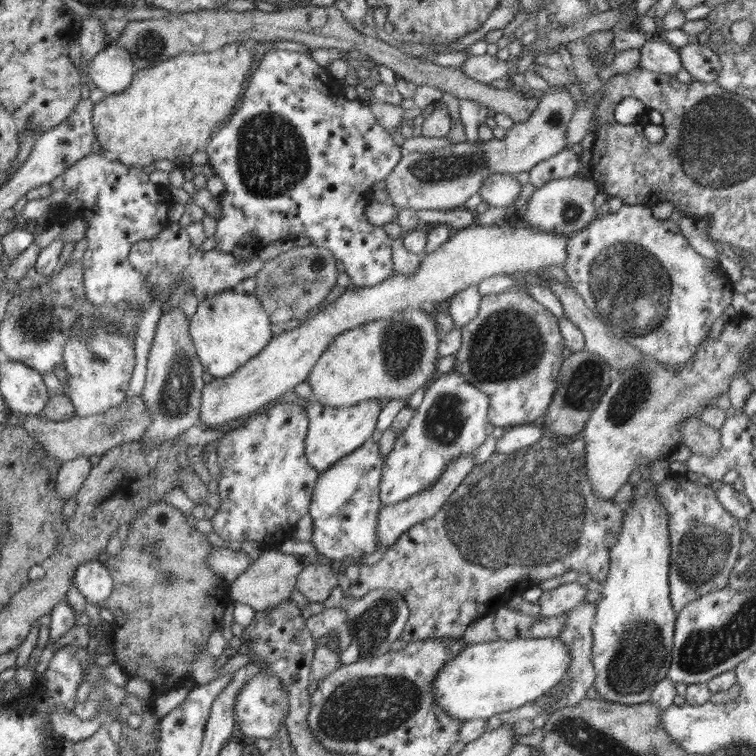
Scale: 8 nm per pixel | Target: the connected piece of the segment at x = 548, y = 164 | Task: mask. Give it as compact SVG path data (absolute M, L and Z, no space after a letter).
M568 148L562 149L559 154L538 163L528 172L529 183L540 188L552 179L574 177L581 167L578 155Z

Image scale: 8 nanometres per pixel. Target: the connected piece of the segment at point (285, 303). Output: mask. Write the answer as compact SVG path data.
M313 243L303 247L294 246L263 264L255 276L256 288L252 294L268 313L271 324L305 320L307 314L320 306L330 290L338 285L338 274L335 256L326 248L318 248Z

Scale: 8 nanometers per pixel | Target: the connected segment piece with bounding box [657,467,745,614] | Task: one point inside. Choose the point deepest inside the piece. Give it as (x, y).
(705, 539)

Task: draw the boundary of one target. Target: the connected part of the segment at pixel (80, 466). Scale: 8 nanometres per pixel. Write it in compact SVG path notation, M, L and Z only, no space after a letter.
M88 456L67 460L59 466L54 487L60 499L67 502L75 496L89 475L91 466Z

